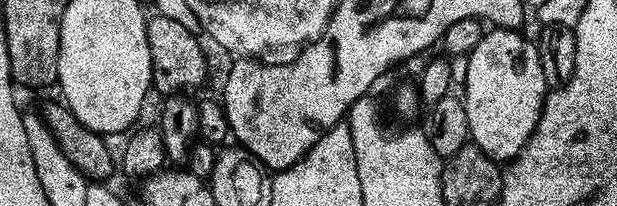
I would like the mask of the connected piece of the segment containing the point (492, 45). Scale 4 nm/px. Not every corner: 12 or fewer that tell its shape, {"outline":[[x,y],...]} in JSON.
{"outline":[[491,29],[468,56],[473,145],[513,163],[548,85],[539,47]]}

